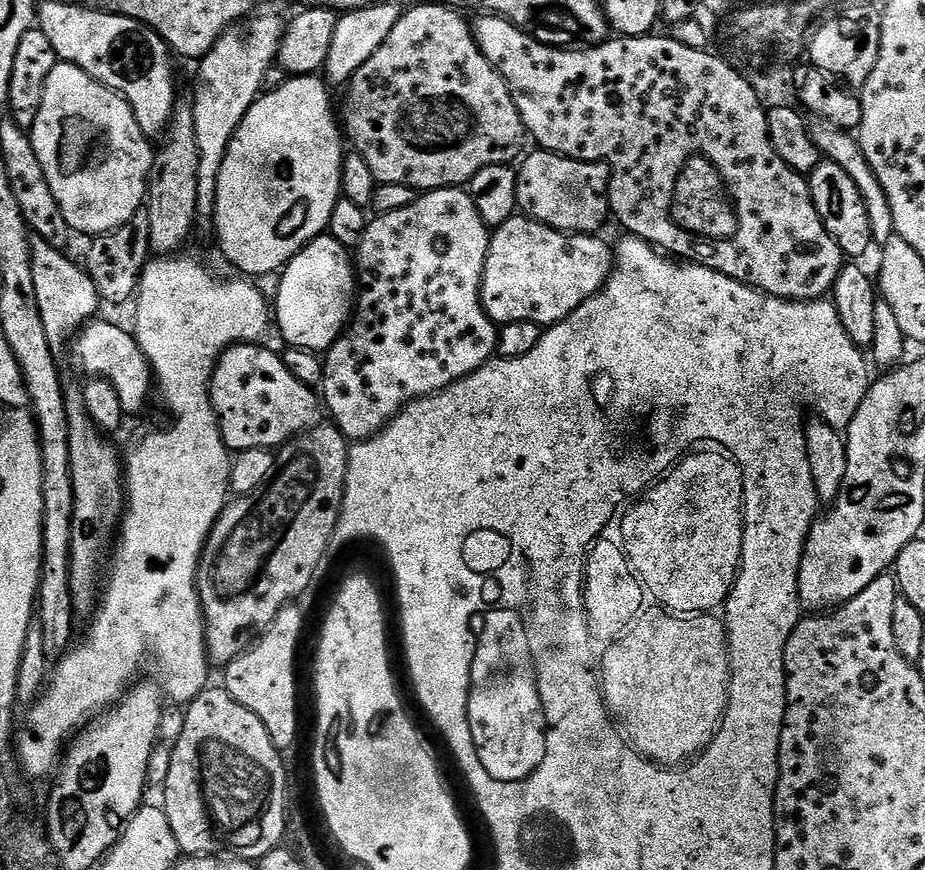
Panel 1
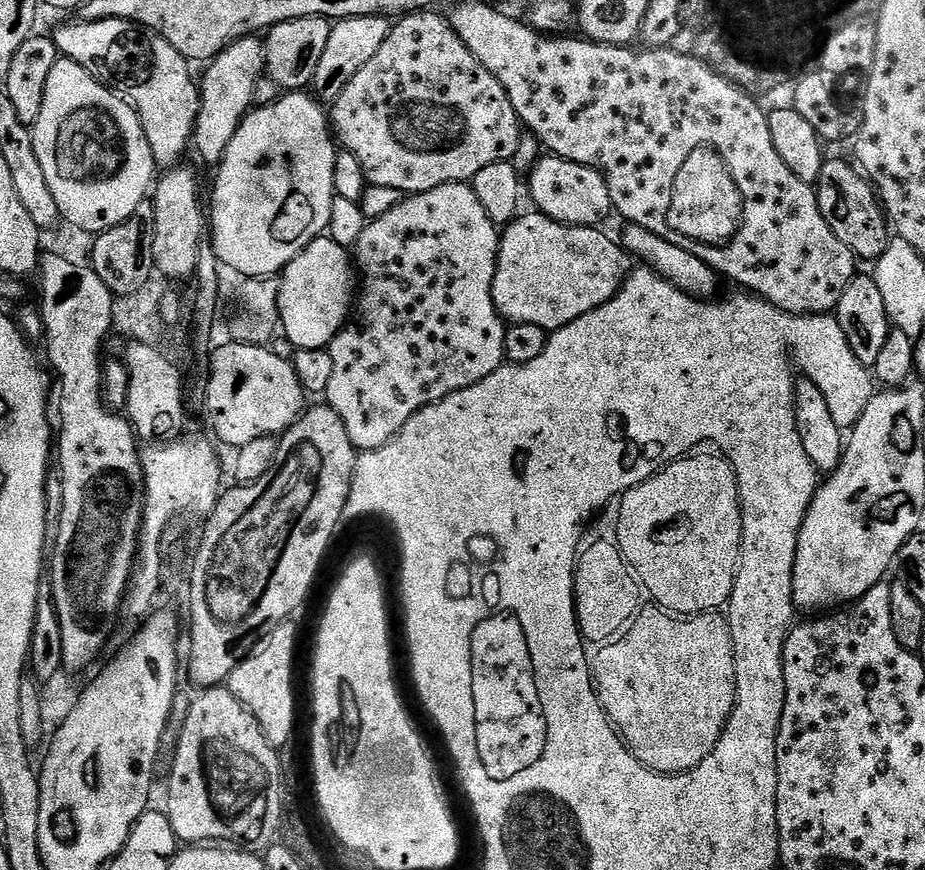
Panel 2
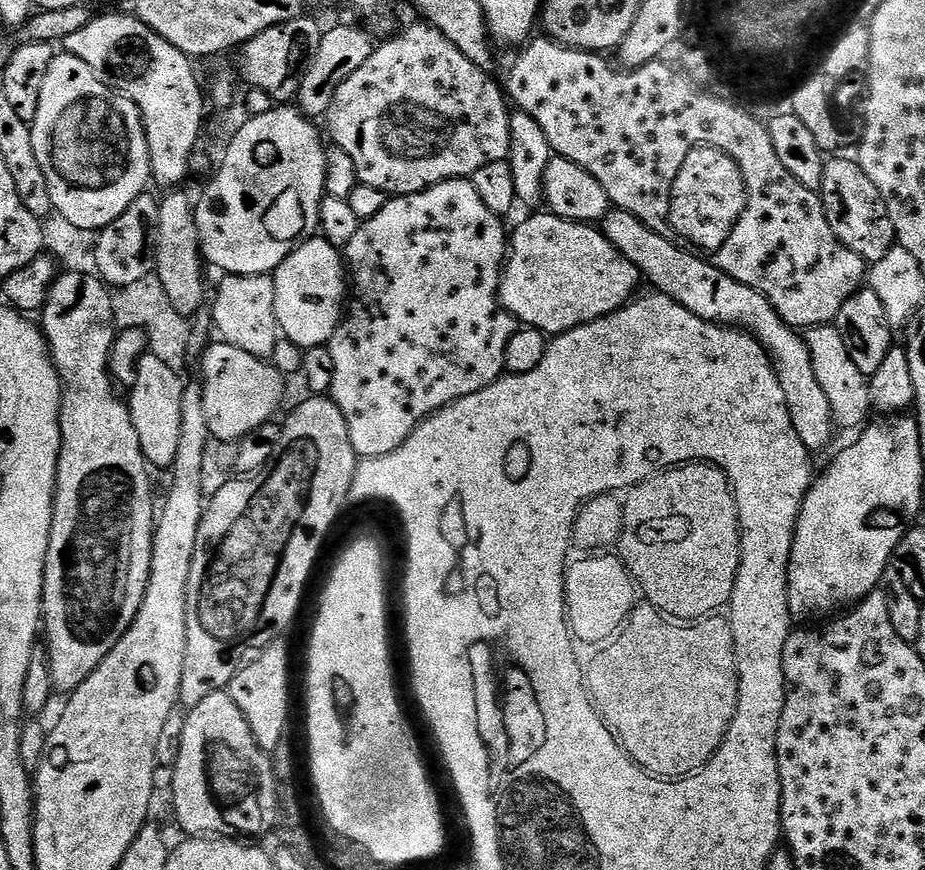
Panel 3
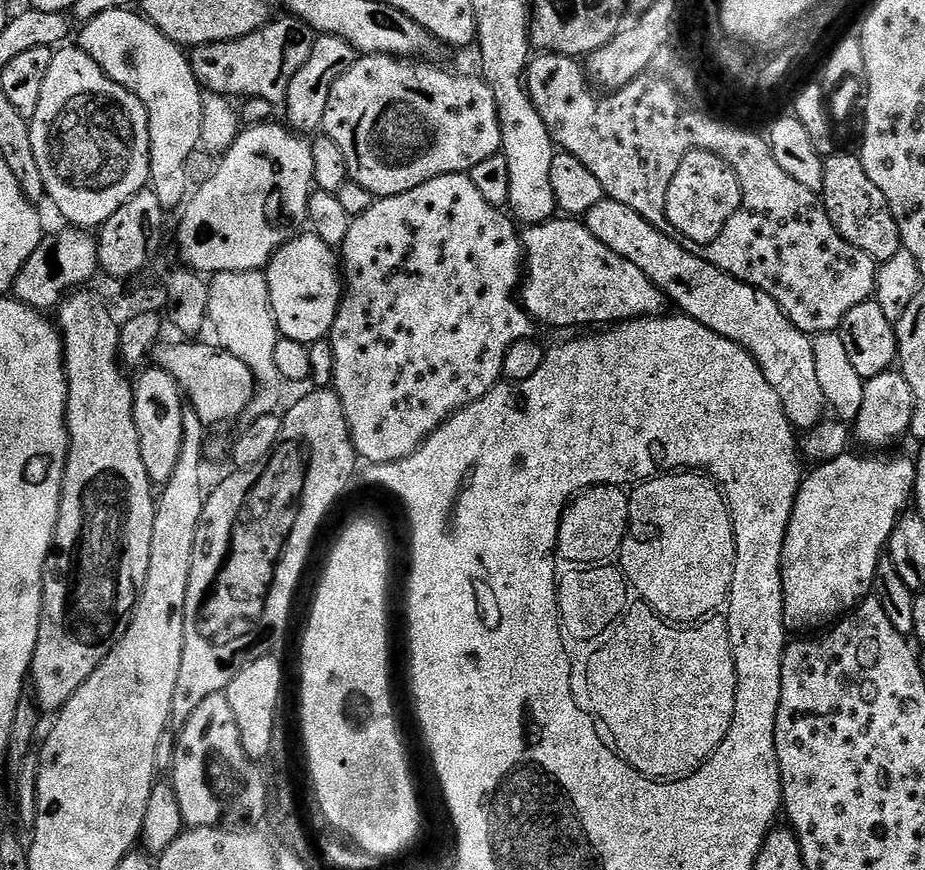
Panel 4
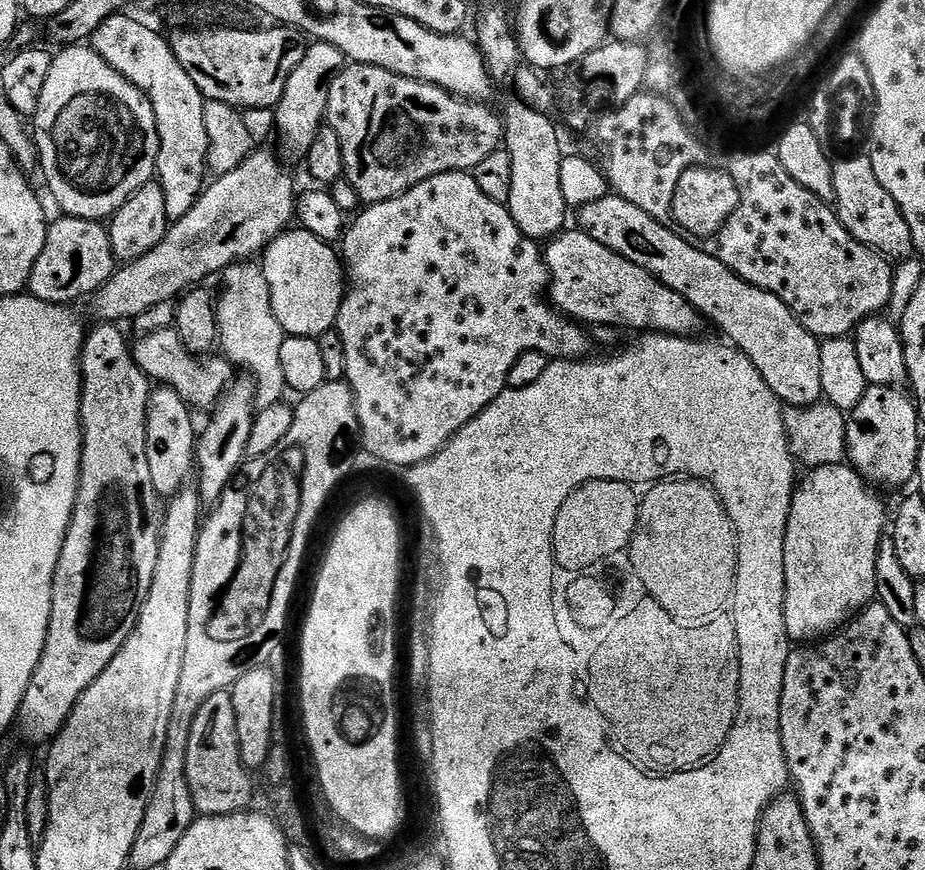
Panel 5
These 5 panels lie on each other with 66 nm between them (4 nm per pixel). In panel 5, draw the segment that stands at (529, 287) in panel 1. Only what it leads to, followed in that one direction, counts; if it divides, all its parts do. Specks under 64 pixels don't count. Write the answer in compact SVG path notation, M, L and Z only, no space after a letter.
M583 230L561 231L543 249L546 265L546 296L555 311L581 325L605 324L608 328L633 328L636 334L665 332L695 337L698 313L682 294L670 290L642 266L634 266L622 254L594 242Z

